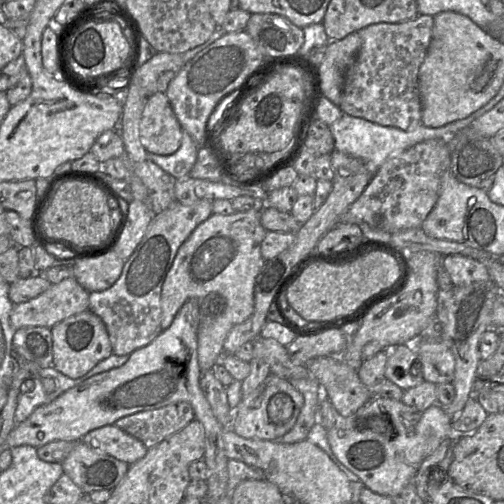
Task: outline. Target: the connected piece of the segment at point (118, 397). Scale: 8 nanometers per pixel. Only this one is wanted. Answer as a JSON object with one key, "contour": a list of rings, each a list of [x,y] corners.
{"contour":[[[187,300],[170,327],[162,330],[150,344],[132,352],[124,365],[97,374],[67,390],[52,402],[36,408],[26,420],[15,425],[1,450],[24,445],[39,448],[54,441],[78,442],[90,431],[113,425],[123,417],[187,402],[193,408],[194,419],[202,424],[204,430],[205,451],[202,460],[207,465],[205,481],[208,490],[203,500],[218,502],[227,490],[228,458],[224,449],[223,426],[214,416],[200,388],[202,372],[197,349],[199,322],[198,301]]]}

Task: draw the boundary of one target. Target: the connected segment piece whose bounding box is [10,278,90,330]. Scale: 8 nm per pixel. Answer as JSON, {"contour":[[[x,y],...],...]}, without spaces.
{"contour":[[[75,278],[51,284],[39,296],[14,305],[10,325],[14,330],[26,327],[51,329],[64,319],[88,310],[89,294]]]}

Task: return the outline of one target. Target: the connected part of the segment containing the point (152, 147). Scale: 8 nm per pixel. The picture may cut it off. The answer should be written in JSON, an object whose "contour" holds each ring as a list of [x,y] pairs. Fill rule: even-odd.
{"contour":[[[157,92],[147,99],[139,135],[142,146],[149,153],[167,156],[179,149],[182,127],[164,92]]]}

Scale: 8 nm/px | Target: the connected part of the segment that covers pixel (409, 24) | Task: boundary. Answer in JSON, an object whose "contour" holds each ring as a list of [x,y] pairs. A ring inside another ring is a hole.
{"contour":[[[419,14],[409,21],[377,23],[357,31],[362,45],[356,60],[345,72],[339,106],[342,112],[352,117],[363,118],[382,126],[396,127],[401,130],[412,130],[422,124],[419,69],[426,57],[432,39],[433,24],[434,16]]]}

